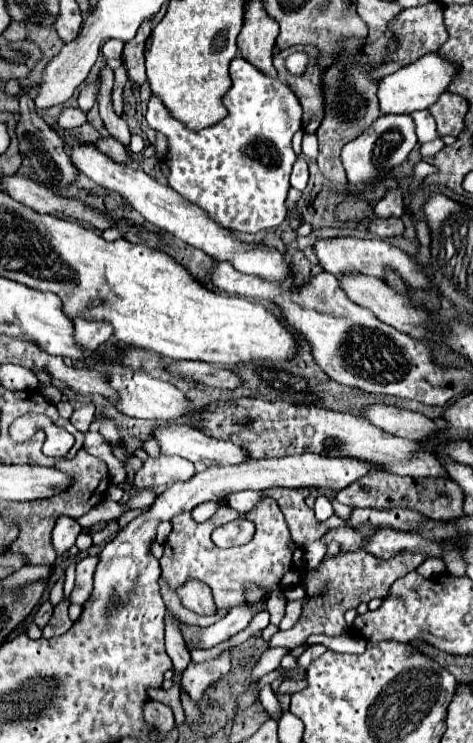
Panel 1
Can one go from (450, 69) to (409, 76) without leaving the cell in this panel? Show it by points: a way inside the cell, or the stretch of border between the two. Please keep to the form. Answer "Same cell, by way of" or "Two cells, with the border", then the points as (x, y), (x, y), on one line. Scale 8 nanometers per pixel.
Same cell, by way of (429, 67)

